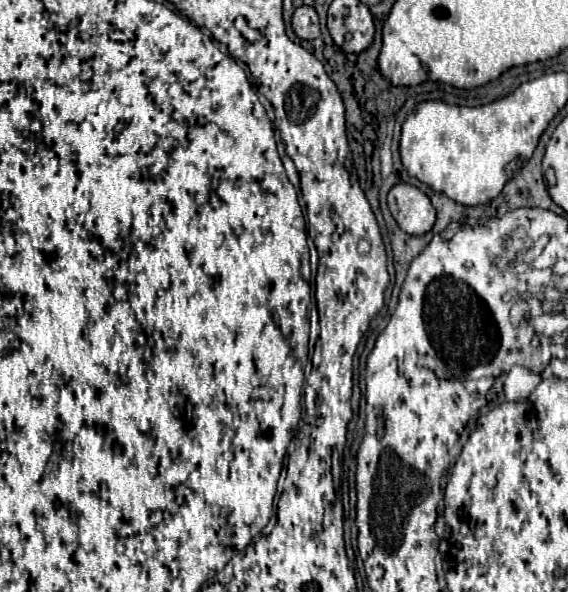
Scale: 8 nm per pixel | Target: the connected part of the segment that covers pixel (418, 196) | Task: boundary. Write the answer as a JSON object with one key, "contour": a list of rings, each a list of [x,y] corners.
{"contour":[[[398,183],[390,189],[388,207],[400,229],[408,235],[420,237],[436,223],[436,211],[430,205],[430,199],[408,183]]]}

